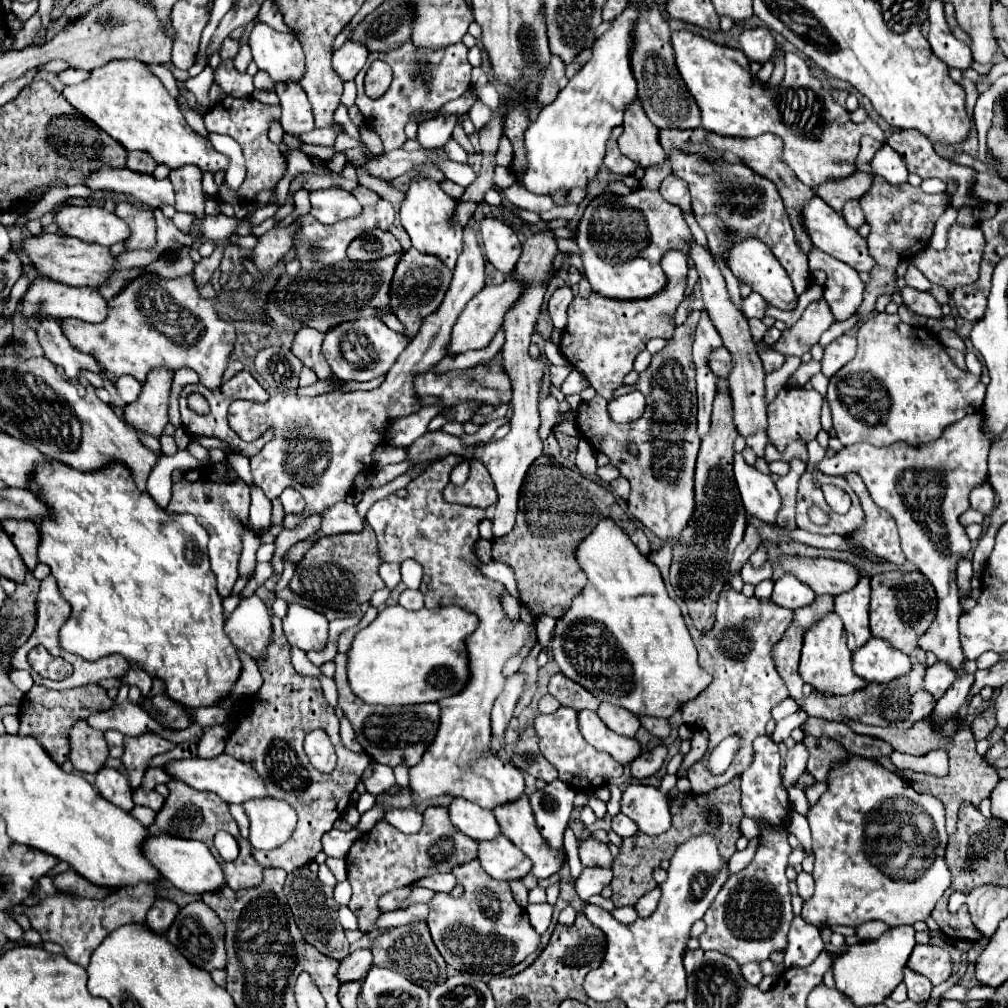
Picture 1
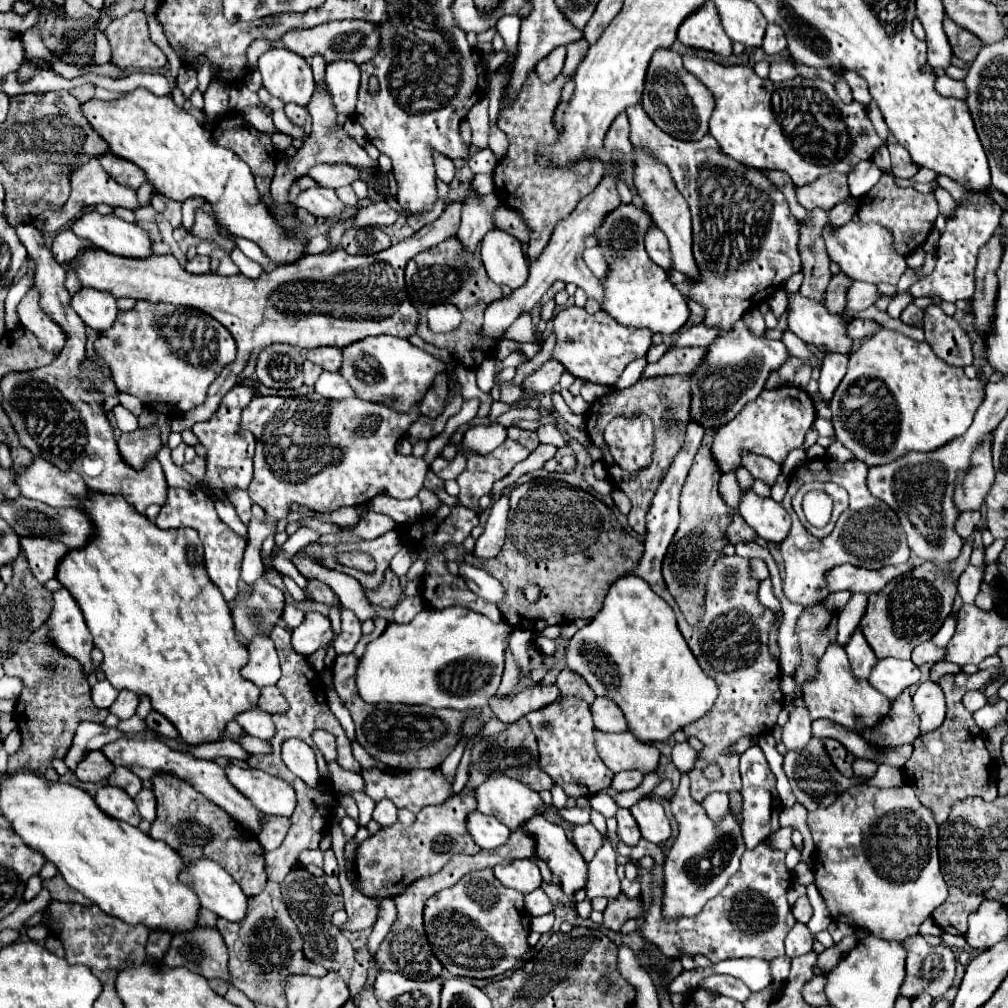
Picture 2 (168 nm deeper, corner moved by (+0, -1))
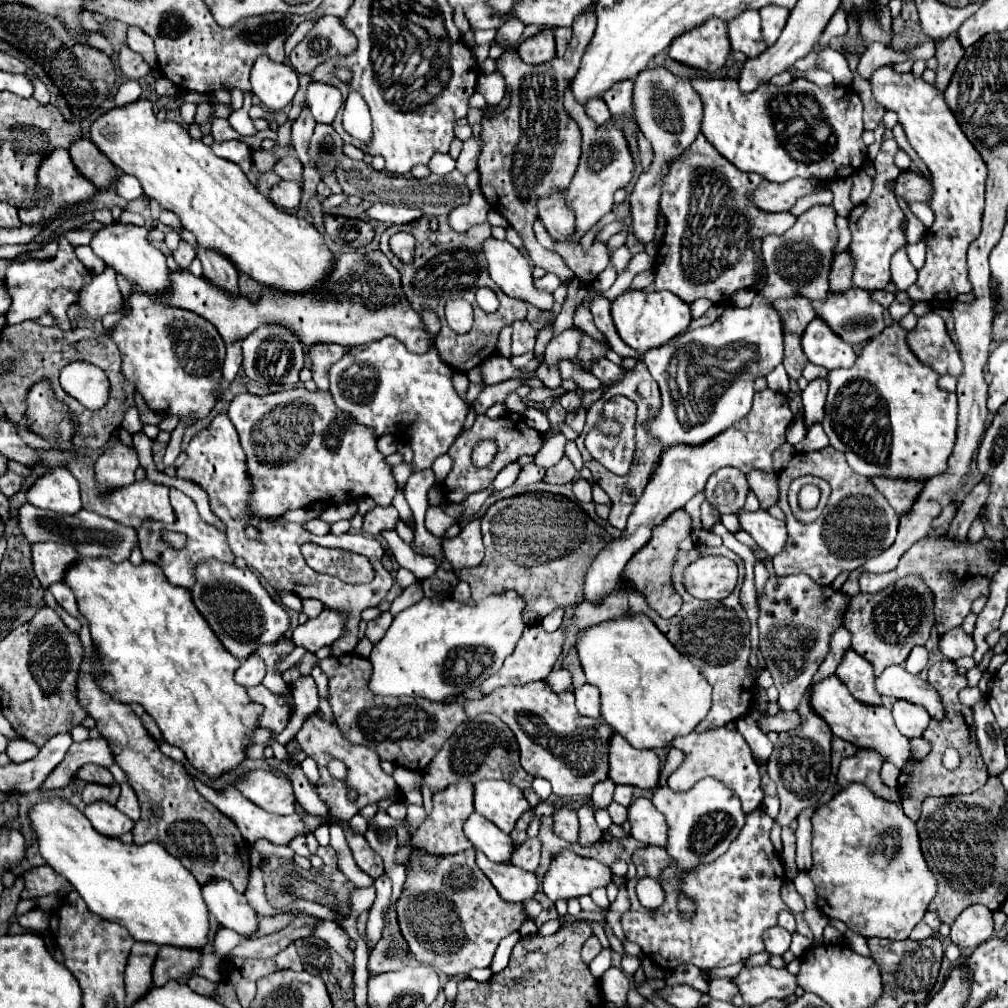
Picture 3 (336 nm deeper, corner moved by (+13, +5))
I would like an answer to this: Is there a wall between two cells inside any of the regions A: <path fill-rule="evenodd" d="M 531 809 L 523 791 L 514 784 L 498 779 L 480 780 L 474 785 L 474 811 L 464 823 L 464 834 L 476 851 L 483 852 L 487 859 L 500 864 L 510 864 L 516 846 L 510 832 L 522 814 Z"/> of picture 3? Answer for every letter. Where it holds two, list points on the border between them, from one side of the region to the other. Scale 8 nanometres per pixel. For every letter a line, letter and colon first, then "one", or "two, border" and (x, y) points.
A: two, border (473, 811), (484, 816), (502, 831), (509, 834)

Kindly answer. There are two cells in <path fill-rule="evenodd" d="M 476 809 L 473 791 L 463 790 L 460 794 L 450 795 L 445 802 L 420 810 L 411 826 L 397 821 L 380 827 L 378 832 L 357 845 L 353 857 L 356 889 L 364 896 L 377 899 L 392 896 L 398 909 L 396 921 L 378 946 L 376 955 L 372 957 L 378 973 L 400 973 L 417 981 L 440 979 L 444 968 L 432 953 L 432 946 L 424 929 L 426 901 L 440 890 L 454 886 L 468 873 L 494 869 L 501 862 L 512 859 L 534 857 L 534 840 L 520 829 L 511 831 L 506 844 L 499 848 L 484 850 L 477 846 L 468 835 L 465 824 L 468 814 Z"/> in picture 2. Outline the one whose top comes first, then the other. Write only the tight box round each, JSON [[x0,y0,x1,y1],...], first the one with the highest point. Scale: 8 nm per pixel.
[[353,790,481,899],[372,829,534,981]]

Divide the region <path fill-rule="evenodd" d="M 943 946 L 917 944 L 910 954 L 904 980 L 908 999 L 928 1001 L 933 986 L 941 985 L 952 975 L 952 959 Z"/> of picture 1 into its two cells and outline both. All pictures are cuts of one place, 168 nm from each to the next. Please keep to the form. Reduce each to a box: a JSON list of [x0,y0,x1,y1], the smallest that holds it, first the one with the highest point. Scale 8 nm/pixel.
[[907,944,952,986],[903,968,933,1003]]

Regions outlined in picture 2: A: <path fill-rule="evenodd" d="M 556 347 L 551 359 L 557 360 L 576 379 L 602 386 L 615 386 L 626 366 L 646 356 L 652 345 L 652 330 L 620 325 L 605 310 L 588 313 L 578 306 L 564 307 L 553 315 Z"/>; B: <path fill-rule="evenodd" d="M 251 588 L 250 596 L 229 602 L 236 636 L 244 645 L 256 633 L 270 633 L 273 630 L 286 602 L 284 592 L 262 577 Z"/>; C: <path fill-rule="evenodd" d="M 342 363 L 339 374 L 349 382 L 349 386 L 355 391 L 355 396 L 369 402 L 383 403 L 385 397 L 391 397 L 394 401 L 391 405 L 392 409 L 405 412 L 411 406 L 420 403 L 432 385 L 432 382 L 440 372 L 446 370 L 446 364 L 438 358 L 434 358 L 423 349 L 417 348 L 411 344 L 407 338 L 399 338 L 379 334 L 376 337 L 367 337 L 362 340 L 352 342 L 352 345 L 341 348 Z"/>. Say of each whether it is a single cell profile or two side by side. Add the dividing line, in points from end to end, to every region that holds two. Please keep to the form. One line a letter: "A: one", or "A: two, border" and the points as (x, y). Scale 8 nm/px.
A: one
B: one
C: one

